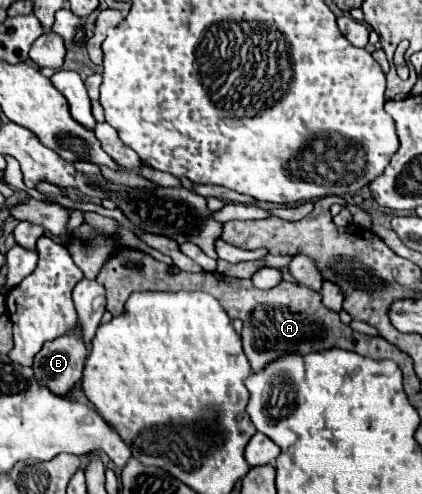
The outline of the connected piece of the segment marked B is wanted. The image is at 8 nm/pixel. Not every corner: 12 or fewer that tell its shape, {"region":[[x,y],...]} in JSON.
{"region":[[80,330],[46,342],[36,380],[66,396],[88,350]]}

